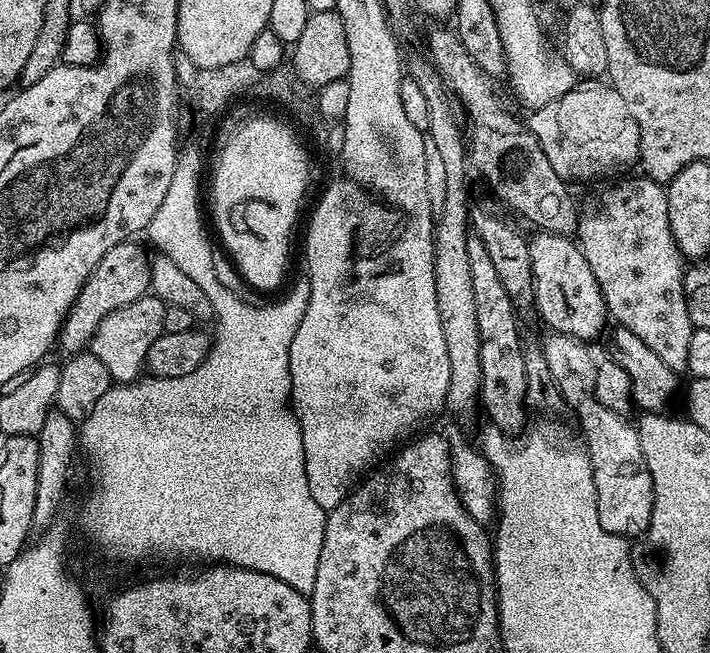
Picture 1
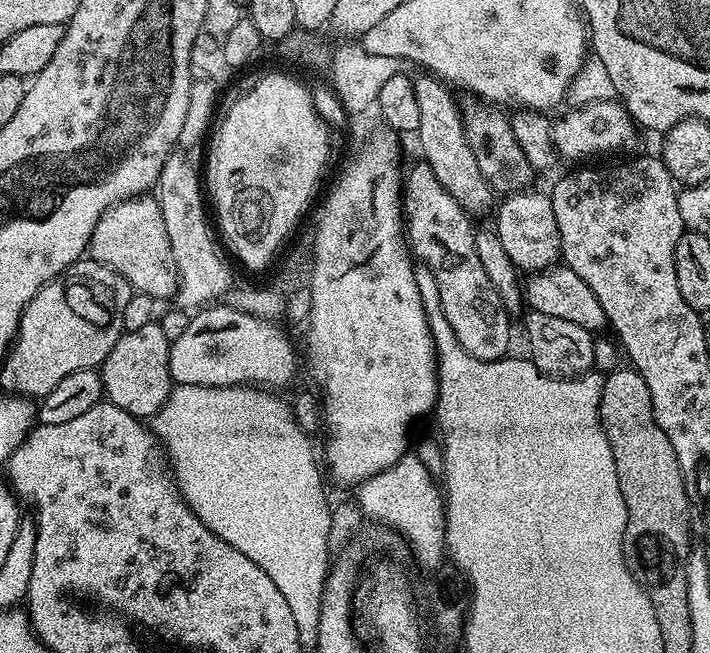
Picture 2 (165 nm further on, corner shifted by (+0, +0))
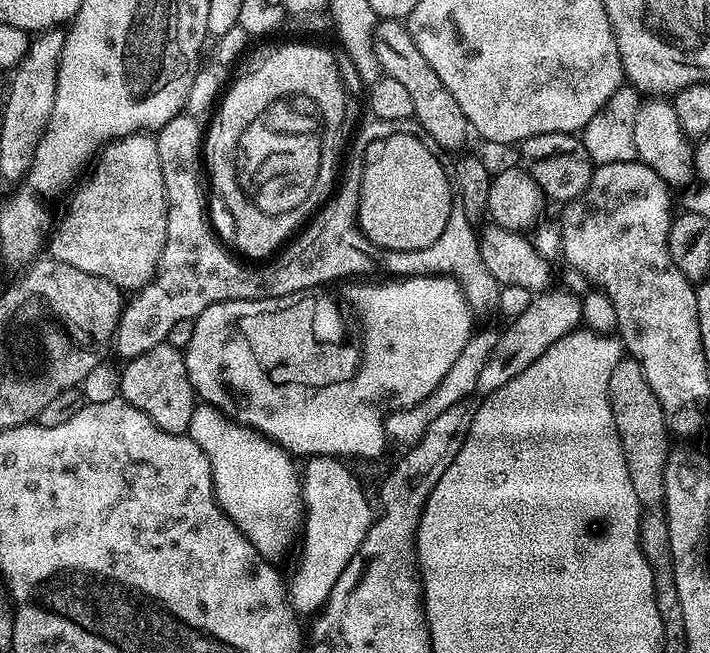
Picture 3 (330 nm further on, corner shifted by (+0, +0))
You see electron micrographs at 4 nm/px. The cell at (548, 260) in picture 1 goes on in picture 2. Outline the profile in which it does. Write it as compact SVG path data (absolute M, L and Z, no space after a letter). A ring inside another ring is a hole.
M525 190L522 192L513 192L505 195L504 200L495 209L496 224L494 231L498 238L501 239L502 247L506 250L506 254L513 261L516 267L525 273L541 272L544 268L553 267L561 259L560 235L558 234L558 218L554 218L554 206L552 205L551 195L547 191L532 192L533 190Z

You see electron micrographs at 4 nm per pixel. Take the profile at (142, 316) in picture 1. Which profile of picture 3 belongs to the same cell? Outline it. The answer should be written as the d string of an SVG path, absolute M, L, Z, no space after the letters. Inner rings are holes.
M165 342L146 350L140 356L133 356L123 365L120 373L120 393L119 395L127 404L142 410L156 425L170 434L185 435L190 426L190 414L196 408L198 397L196 391L192 389L192 383L186 370L186 362L181 349L173 348L171 344Z

